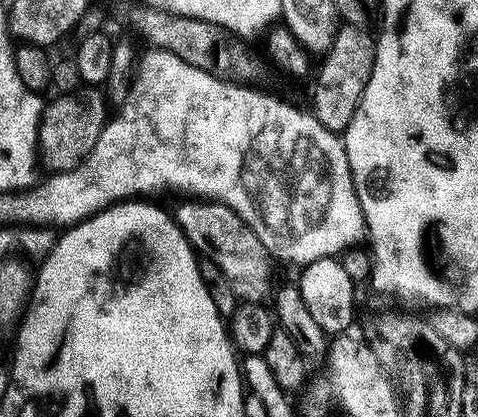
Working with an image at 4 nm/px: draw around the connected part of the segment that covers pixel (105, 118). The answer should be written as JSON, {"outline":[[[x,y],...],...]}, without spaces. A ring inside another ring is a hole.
{"outline":[[[85,87],[72,95],[54,96],[54,101],[44,108],[41,130],[38,133],[40,158],[50,165],[50,170],[76,169],[88,162],[95,143],[99,143],[102,131],[111,117],[107,97],[100,88]]]}

